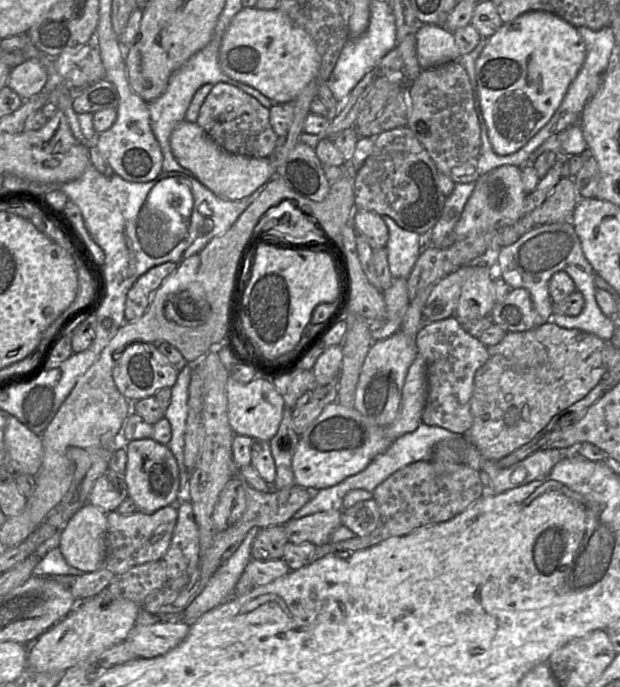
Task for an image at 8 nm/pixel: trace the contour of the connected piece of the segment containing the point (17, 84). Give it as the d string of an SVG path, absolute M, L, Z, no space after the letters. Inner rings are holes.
M29 59L10 69L7 86L25 101L40 94L47 79L42 64L36 59Z

